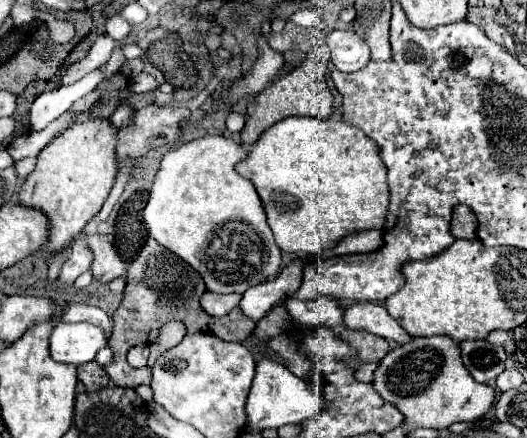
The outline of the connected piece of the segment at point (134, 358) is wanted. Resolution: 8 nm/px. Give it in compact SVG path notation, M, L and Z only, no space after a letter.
M135 345L127 353L127 361L131 367L145 367L149 357L149 347L147 345Z

